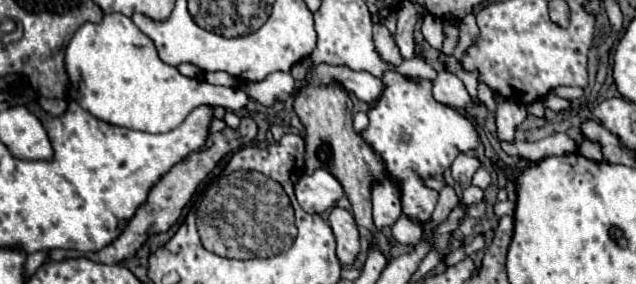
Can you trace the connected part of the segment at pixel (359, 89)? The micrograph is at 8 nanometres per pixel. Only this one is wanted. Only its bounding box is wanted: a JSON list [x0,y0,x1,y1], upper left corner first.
[314,65,382,104]

